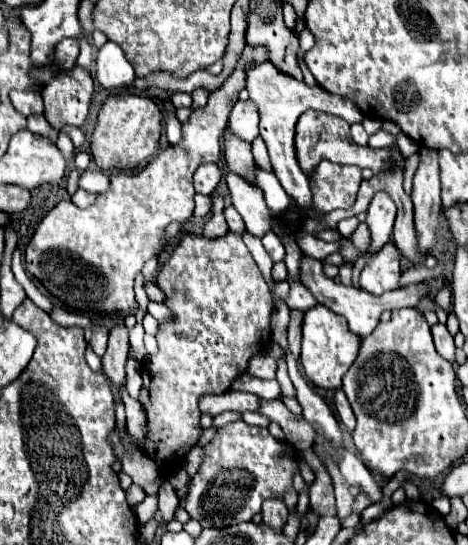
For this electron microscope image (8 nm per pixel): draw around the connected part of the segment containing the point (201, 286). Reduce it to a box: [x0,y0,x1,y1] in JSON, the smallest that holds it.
[138,233,274,469]

